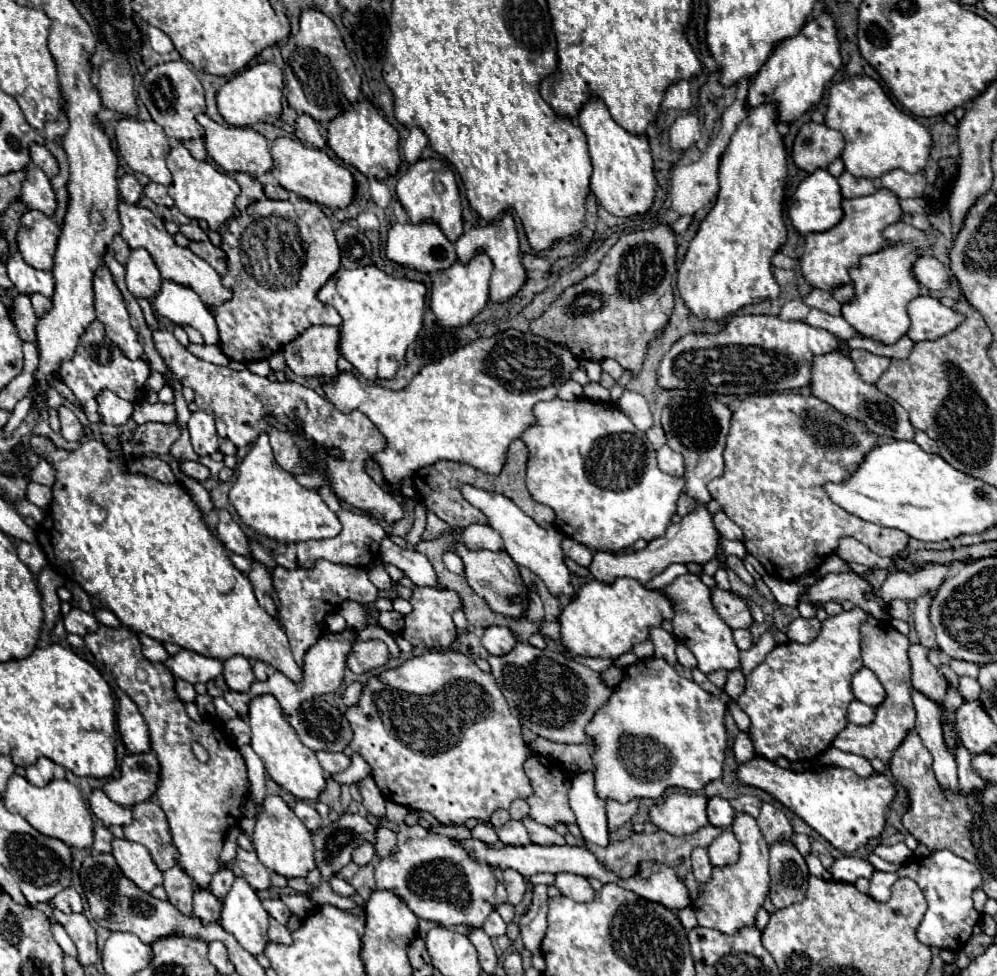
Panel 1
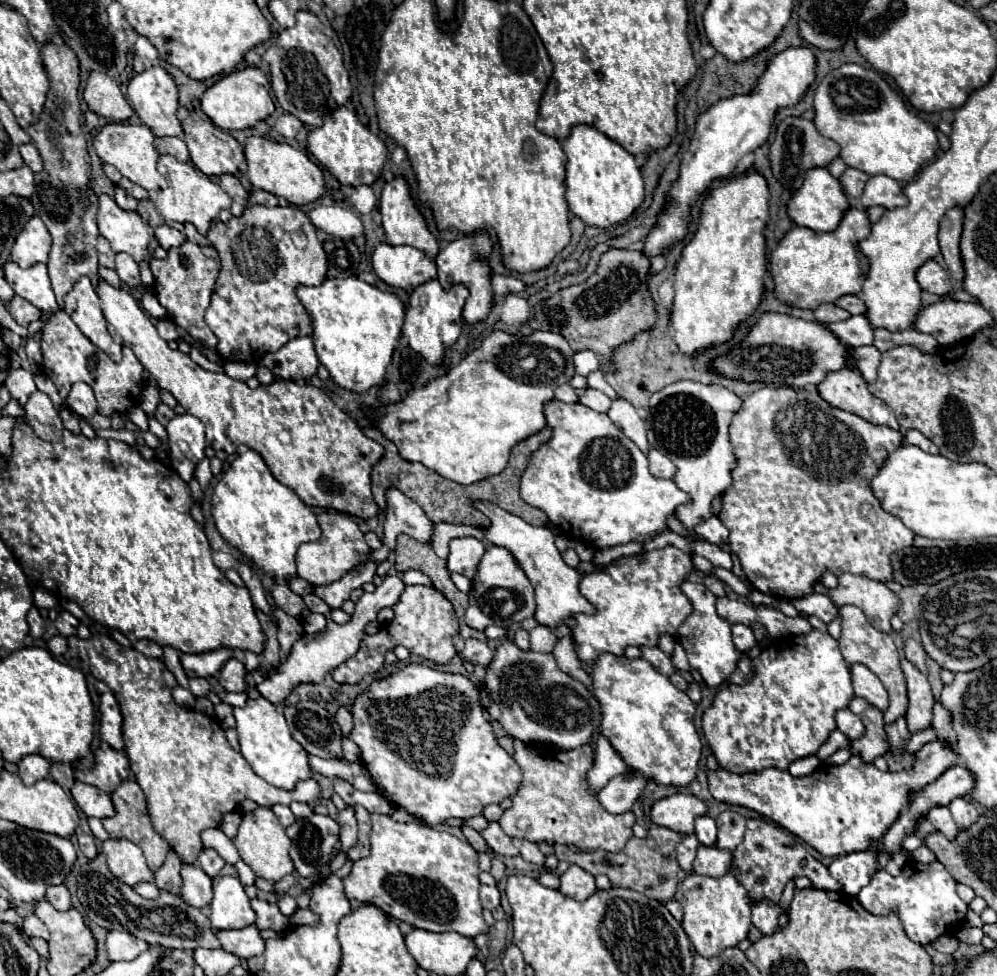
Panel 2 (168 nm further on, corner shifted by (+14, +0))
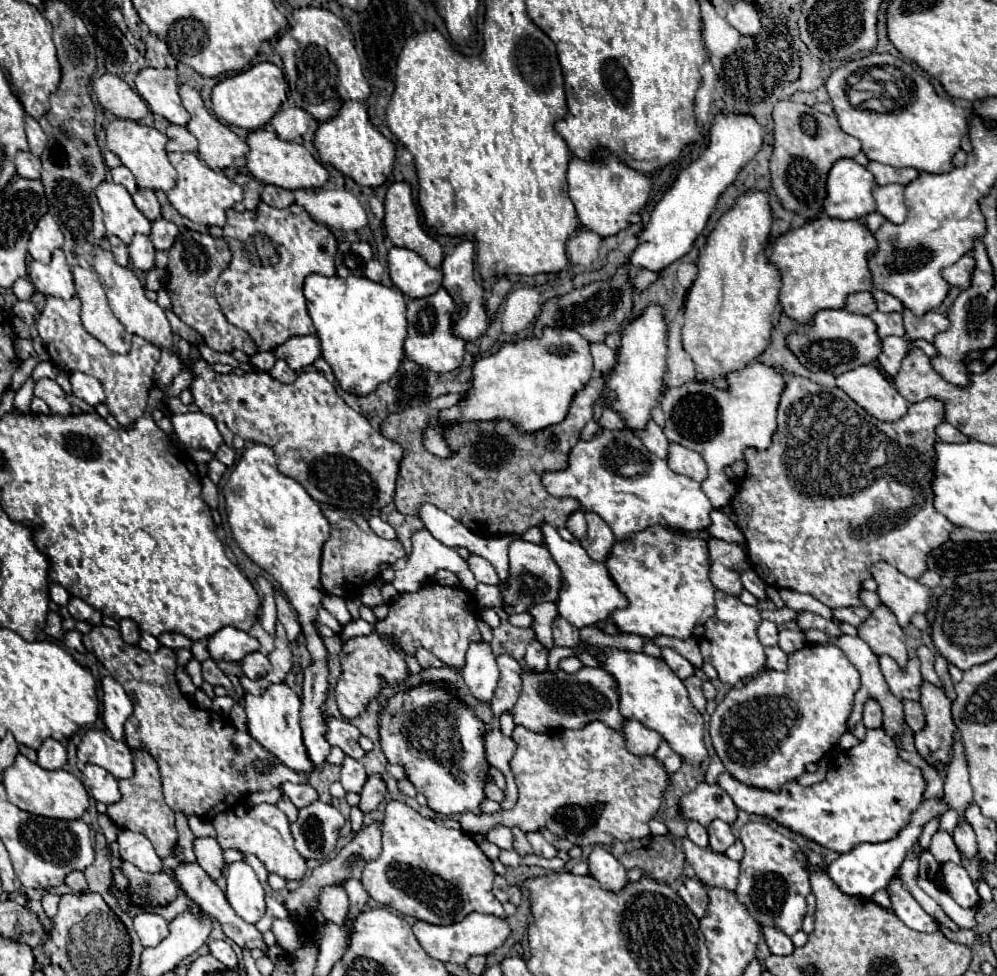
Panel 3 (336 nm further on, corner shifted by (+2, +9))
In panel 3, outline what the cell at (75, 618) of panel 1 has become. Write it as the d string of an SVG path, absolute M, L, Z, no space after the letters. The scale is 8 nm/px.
M71 597L69 599L67 609L69 609L69 613L71 613L73 619L87 621L89 625L99 625L101 619L103 619L103 615L95 607L91 607L89 603L85 603L83 599L77 599L77 597Z

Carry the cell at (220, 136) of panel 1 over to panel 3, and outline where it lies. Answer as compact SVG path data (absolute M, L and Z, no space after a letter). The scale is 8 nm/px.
M181 85L181 87L179 87L179 97L181 97L181 101L183 101L183 107L185 107L185 109L189 111L189 115L191 115L191 119L189 119L189 123L185 125L185 129L187 129L191 135L197 137L197 141L199 141L197 153L199 153L199 157L201 157L211 169L225 169L225 167L231 167L231 165L233 165L233 159L247 155L247 151L249 151L247 143L245 143L243 139L239 139L239 137L237 137L227 125L223 125L219 119L215 119L215 117L209 115L209 111L207 111L205 105L203 105L203 99L199 97L199 93L197 93L193 87Z

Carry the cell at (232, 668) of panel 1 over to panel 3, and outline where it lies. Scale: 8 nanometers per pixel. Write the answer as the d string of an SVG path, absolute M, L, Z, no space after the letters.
M255 651L255 653L249 653L245 659L243 659L243 673L249 677L249 679L259 679L263 675L267 675L271 671L271 663L269 659Z

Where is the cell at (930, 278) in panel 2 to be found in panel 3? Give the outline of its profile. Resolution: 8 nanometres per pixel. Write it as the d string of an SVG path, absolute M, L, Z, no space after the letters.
M963 255L957 263L953 263L947 269L943 269L943 277L945 277L945 281L949 285L967 289L971 285L973 271L975 271L975 259L971 255Z

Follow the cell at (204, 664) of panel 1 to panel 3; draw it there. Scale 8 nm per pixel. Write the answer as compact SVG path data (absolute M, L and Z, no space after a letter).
M223 627L209 639L209 653L215 661L241 661L245 655L259 651L259 641L235 627Z

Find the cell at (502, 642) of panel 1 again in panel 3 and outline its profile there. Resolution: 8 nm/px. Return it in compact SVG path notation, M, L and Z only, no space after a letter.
M479 641L469 647L467 665L463 667L461 673L473 699L481 703L491 703L493 691L497 689L497 681L499 681L499 671L489 643Z

